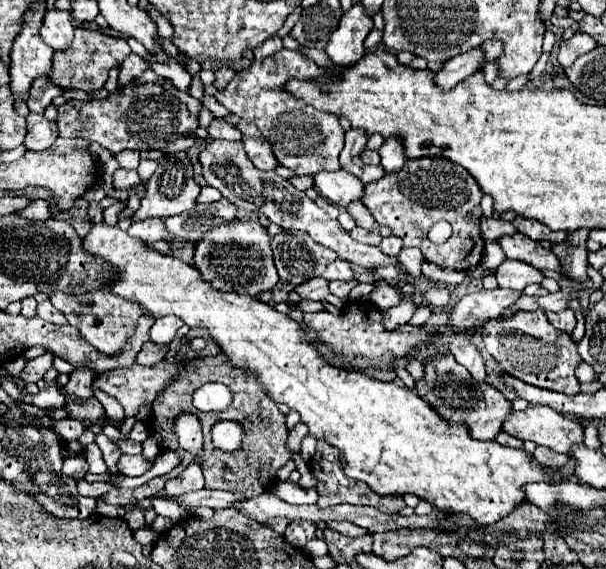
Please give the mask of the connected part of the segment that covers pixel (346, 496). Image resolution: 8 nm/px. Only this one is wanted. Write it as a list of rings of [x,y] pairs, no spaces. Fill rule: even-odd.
[[[317,442],[317,452],[313,456],[313,462],[311,462],[311,470],[317,478],[317,486],[315,490],[319,492],[319,500],[317,500],[317,506],[319,508],[327,508],[327,506],[333,506],[333,504],[359,504],[359,506],[375,506],[379,508],[381,512],[387,512],[387,514],[395,514],[403,508],[403,496],[399,494],[391,494],[391,496],[381,496],[377,492],[373,492],[369,486],[365,486],[365,482],[359,482],[359,480],[353,480],[353,478],[347,478],[343,468],[341,468],[341,462],[337,458],[337,450],[331,450],[331,446],[327,442]]]

